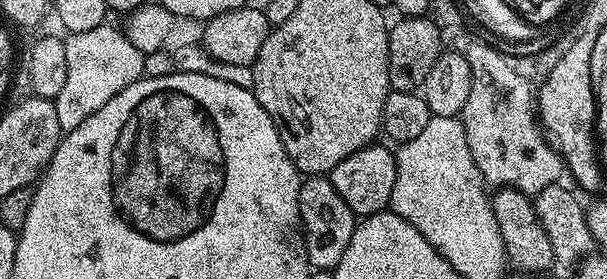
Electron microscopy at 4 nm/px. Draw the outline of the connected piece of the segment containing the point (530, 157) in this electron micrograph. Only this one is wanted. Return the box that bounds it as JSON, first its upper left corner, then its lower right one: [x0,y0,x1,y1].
[460,41,566,197]

